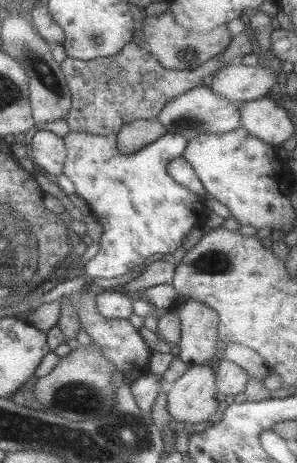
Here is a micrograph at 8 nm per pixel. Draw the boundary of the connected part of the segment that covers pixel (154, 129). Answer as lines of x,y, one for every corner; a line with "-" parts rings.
137,119
125,123
116,134
117,149
126,155
137,152
167,132
165,125
156,119

